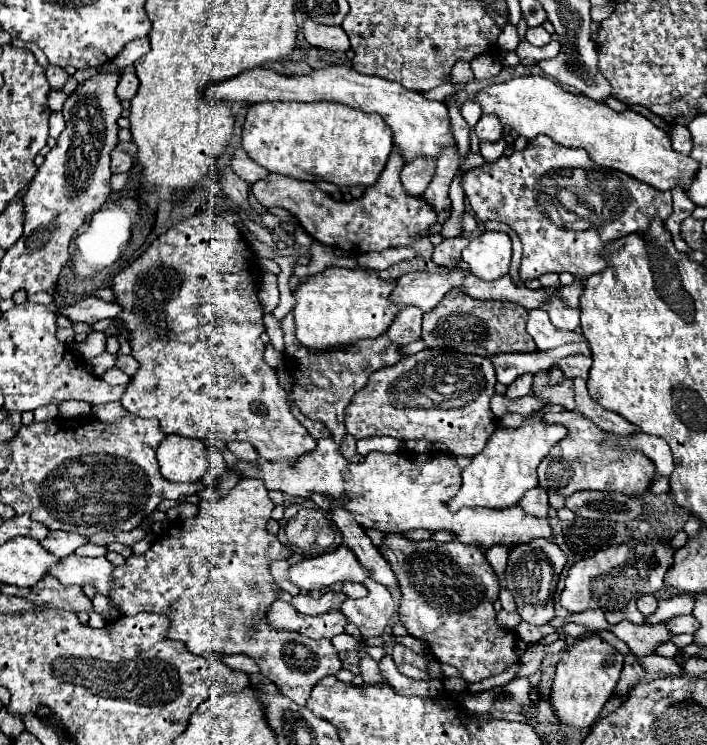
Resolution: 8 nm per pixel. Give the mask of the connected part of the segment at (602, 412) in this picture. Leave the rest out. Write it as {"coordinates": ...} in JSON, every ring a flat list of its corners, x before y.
{"coordinates":[[581,377,573,379,573,387,575,387,577,411,583,413,587,419,591,419,599,429,603,429,607,433,635,433,635,431,639,431,635,425,629,425,629,421,625,421,621,415,611,413,611,411,603,409,601,405,597,405,589,397,585,379,581,379]]}

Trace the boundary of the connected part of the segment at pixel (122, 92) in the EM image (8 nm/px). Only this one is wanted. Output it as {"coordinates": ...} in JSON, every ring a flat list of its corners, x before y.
{"coordinates":[[129,71,121,73,119,85,117,85,117,97,119,97,121,101,131,101,131,99,135,97,137,89,139,89,139,79,137,79,137,75,135,75,135,73,129,73]]}

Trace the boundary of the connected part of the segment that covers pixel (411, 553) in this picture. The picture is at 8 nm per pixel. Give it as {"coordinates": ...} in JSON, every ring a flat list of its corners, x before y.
{"coordinates":[[387,533,383,535,383,545,379,547,379,551,397,575,403,593,399,605,401,623,407,627,409,635,429,641,429,651,435,655,437,661,459,669,461,677,465,677,465,681,469,683,499,675,501,671,505,671,507,665,519,661,513,653,515,635,495,623,493,603,499,599,499,579,485,555,475,549,475,545,465,545,457,539,451,539,447,543,439,543,433,539,413,541,401,533]]}

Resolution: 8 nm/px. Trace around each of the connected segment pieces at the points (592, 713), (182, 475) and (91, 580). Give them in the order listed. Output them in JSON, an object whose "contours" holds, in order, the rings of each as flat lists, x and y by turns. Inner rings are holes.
{"contours":[[[599,635,579,639,569,651,563,653,561,661,557,663,557,673,553,679,551,705,559,721,573,729,589,729,599,719,605,703,611,699,621,669,623,657,605,639,601,639]],[[167,435,157,449,161,475,169,481,197,483,209,471,207,447,199,439]],[[71,553,63,557,59,565,53,565,51,575,55,575,63,585,93,585,97,593,109,595,113,589,113,563,105,557,79,557]]]}

